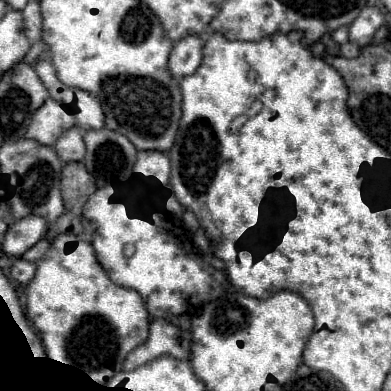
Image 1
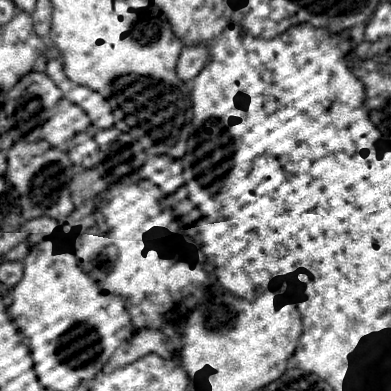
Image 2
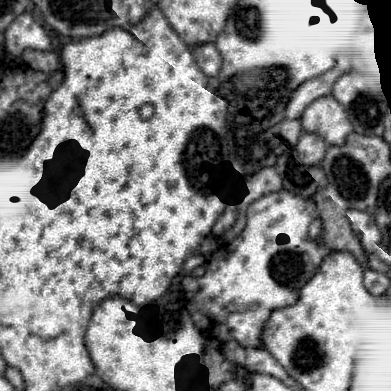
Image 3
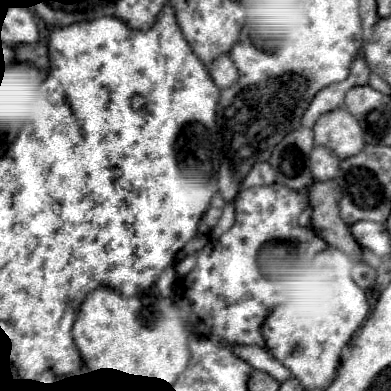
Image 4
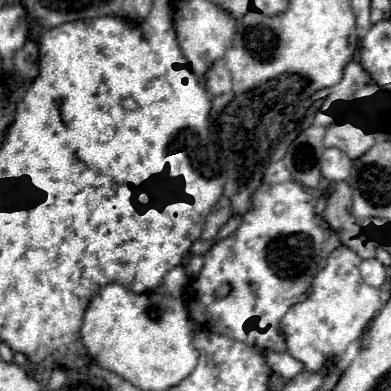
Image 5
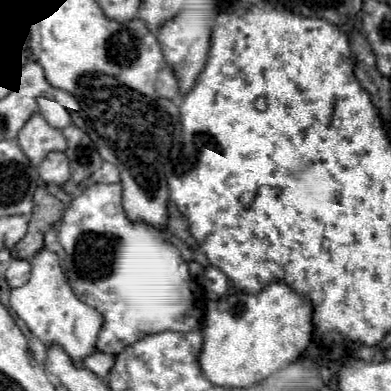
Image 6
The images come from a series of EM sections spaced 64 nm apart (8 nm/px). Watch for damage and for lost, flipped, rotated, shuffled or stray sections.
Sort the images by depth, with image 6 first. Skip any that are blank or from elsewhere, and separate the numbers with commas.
6, 5, 4, 3, 2, 1

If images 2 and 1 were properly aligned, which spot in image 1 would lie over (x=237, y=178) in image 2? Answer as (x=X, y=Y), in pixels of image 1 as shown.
(x=223, y=179)

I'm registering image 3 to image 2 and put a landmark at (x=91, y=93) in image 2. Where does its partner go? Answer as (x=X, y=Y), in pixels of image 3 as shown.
(x=302, y=85)

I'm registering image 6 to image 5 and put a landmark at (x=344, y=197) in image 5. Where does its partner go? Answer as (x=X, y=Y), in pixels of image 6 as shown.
(x=46, y=196)

